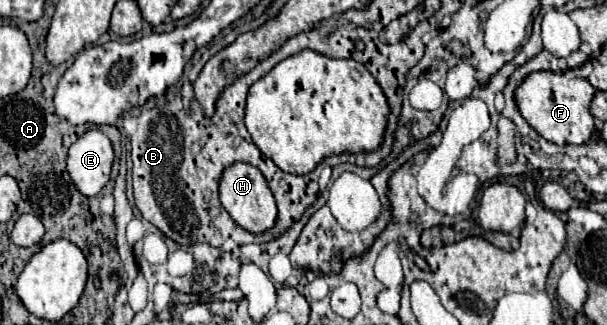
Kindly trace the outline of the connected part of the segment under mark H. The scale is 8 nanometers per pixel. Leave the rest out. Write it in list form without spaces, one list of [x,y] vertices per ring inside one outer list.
[[[235,162],[231,166],[227,166],[223,170],[221,176],[221,186],[219,186],[219,198],[223,208],[231,214],[231,218],[245,230],[249,232],[265,232],[275,224],[277,218],[277,206],[273,200],[271,190],[267,188],[267,182],[263,180],[263,174],[251,166],[251,164],[243,164],[243,162]]]

